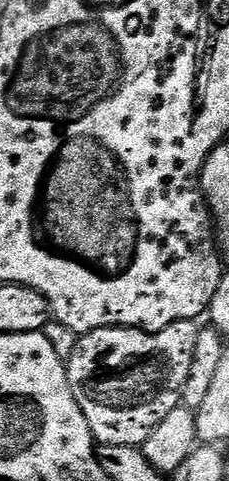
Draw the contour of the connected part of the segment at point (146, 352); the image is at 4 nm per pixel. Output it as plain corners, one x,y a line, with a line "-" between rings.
178,321
165,327
160,333
147,333
144,329
116,327
98,329
82,334
76,349
66,360
69,383
79,406
89,419
96,442
105,445
133,445
141,447
149,435
177,408
183,399
183,388
189,379
189,367
193,364
193,351
197,347
200,326
195,321

